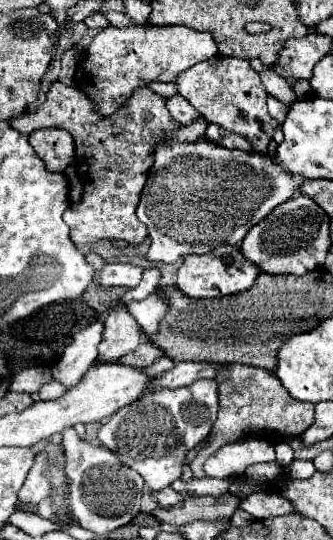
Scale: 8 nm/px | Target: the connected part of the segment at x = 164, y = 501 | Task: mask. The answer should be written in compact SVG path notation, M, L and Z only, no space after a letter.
M172 487L160 489L160 491L156 491L154 495L156 495L160 507L176 507L176 505L182 503L182 501L186 501L186 499L190 499L190 497L196 497L196 495L192 495L192 493L178 493L178 491L174 491Z

